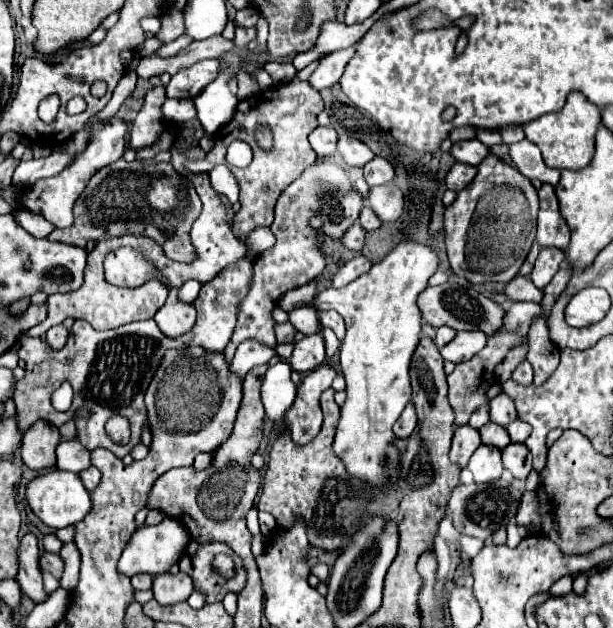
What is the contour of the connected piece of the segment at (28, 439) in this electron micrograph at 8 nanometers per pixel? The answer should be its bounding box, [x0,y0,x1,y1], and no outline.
[21,419,61,471]

